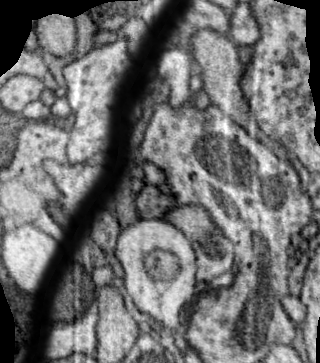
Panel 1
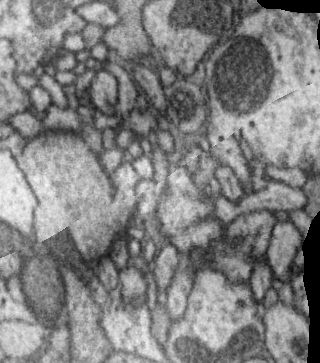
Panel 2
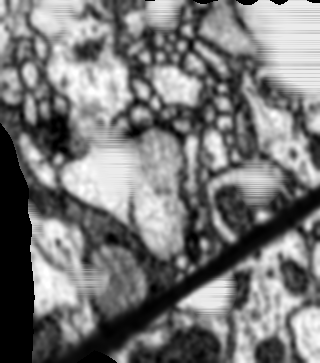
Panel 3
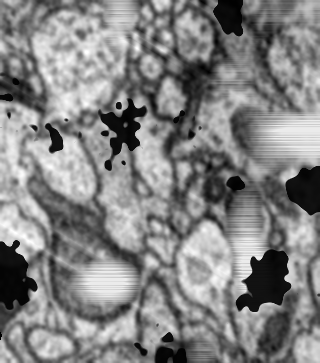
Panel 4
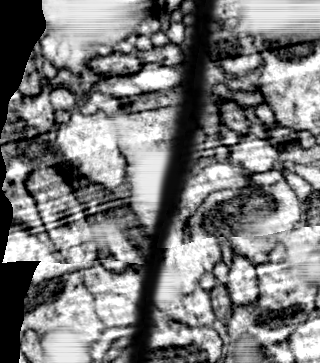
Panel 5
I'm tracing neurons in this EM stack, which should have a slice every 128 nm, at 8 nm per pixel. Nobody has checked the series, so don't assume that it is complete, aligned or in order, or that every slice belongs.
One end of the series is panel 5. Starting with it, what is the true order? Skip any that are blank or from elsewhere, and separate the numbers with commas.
5, 2, 3, 4, 1

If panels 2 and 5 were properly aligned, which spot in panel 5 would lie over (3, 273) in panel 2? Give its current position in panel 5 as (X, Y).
(71, 248)

